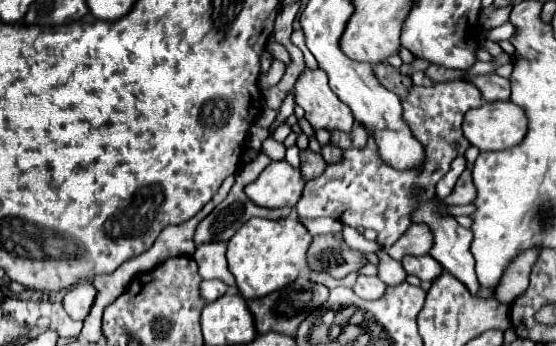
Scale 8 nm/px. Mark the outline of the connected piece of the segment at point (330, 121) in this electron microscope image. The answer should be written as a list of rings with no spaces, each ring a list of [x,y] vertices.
[[[305,68],[293,90],[295,102],[305,110],[305,118],[311,126],[327,130],[349,132],[353,126],[351,108],[339,100],[337,94],[327,84],[327,74],[323,70]]]

